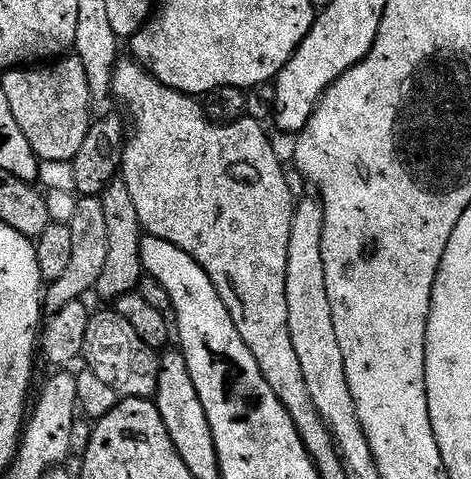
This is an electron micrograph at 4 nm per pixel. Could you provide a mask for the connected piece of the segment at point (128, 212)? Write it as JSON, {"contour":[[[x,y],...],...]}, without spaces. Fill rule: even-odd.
{"contour":[[[120,177],[113,178],[105,185],[100,198],[107,226],[107,256],[94,292],[103,299],[116,301],[124,294],[134,292],[145,275],[141,255],[143,230],[139,223],[139,215],[135,212],[131,191]]]}

